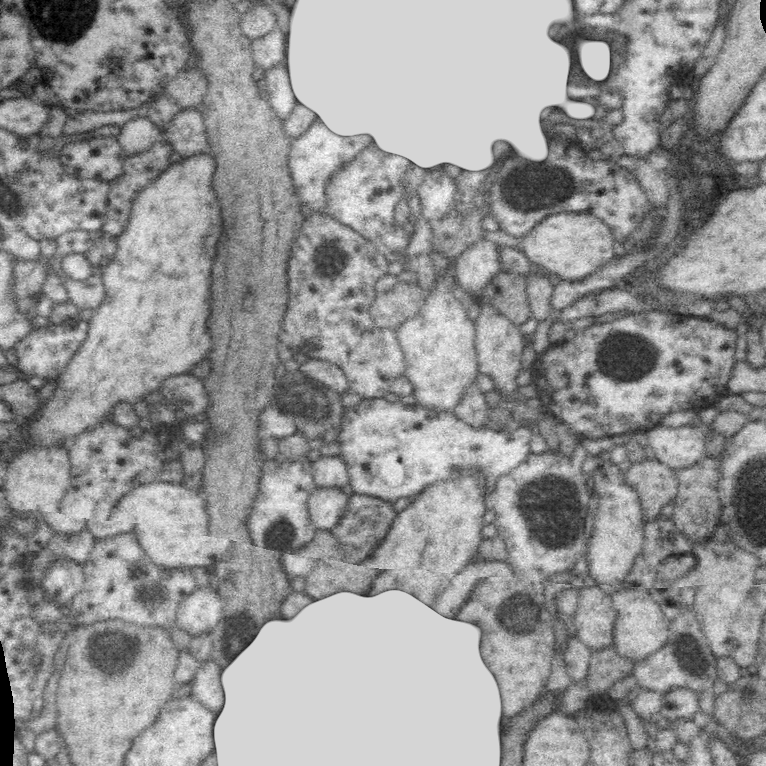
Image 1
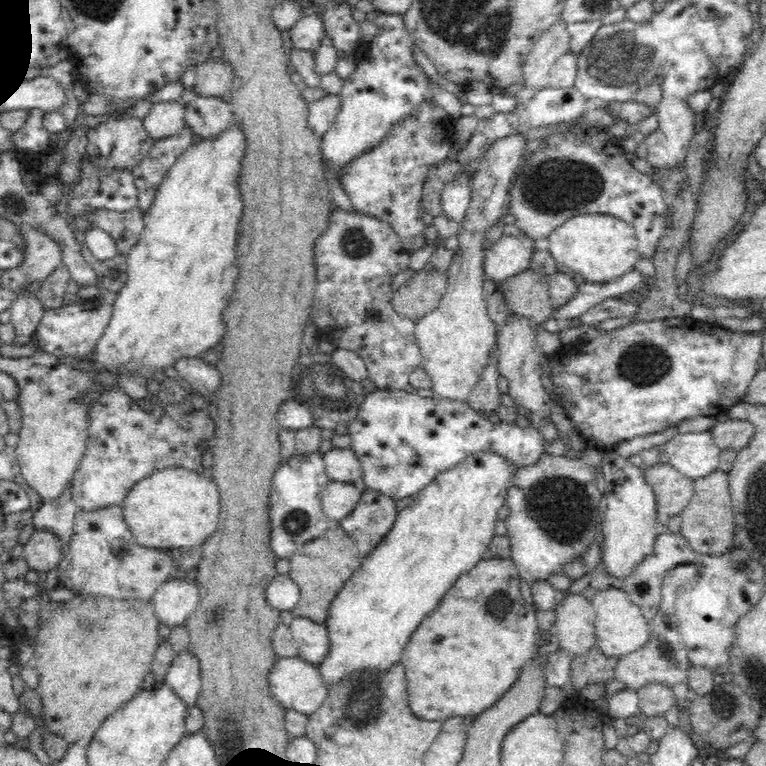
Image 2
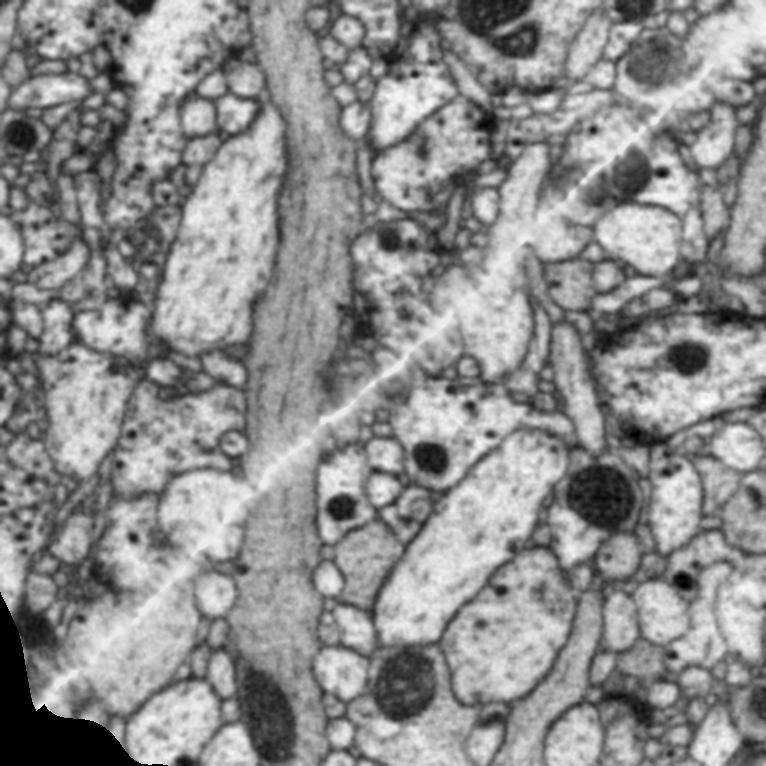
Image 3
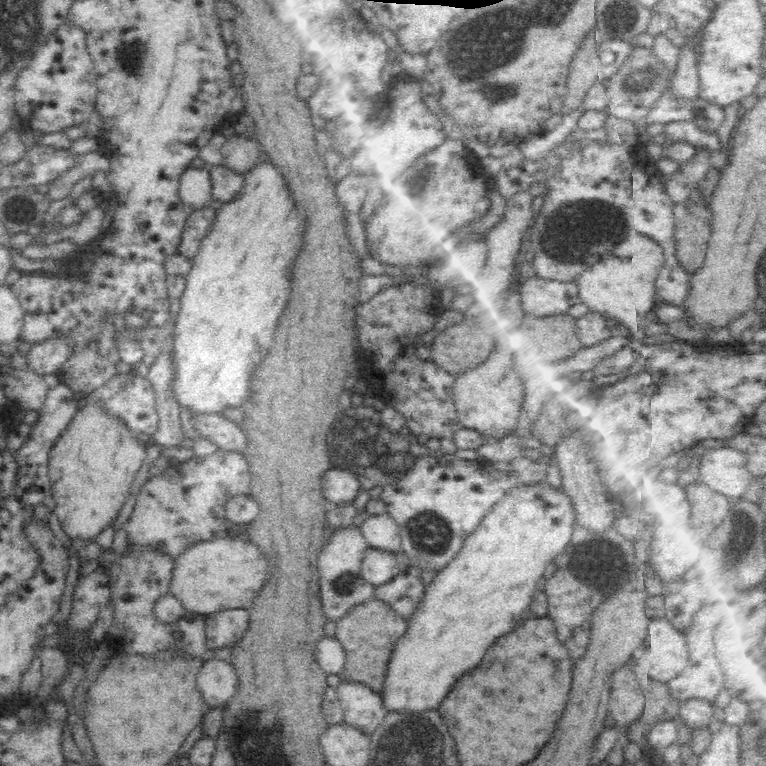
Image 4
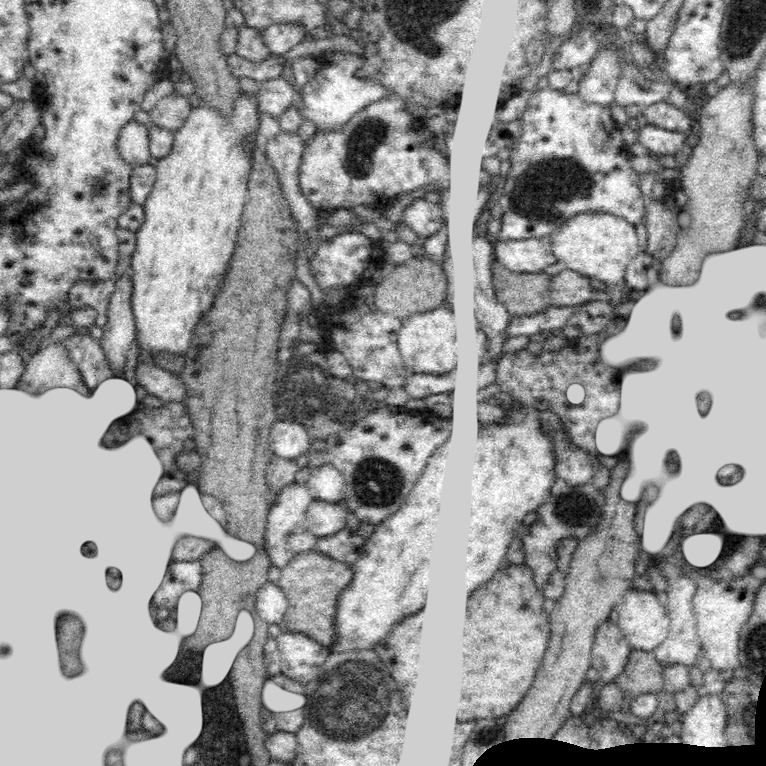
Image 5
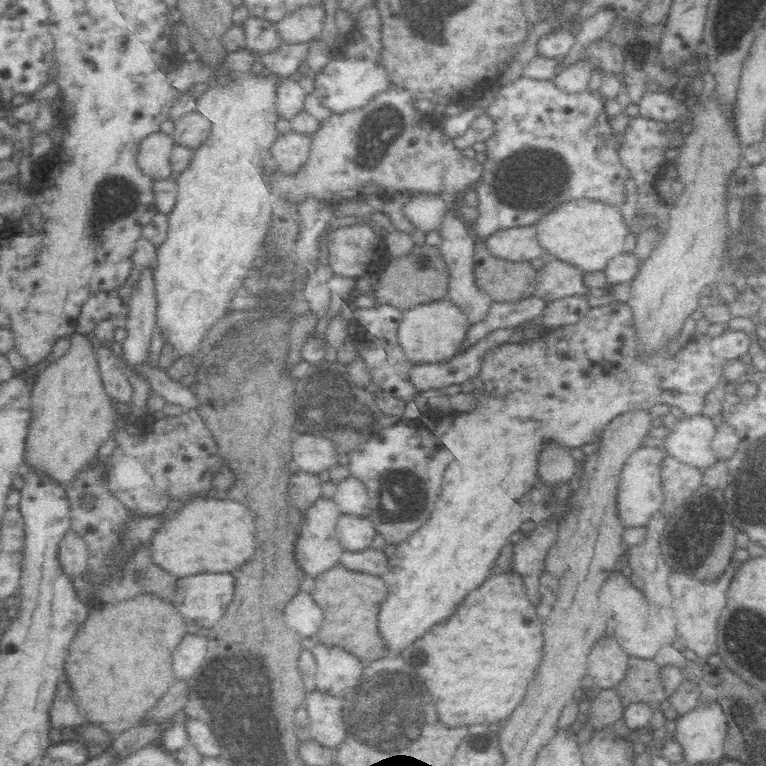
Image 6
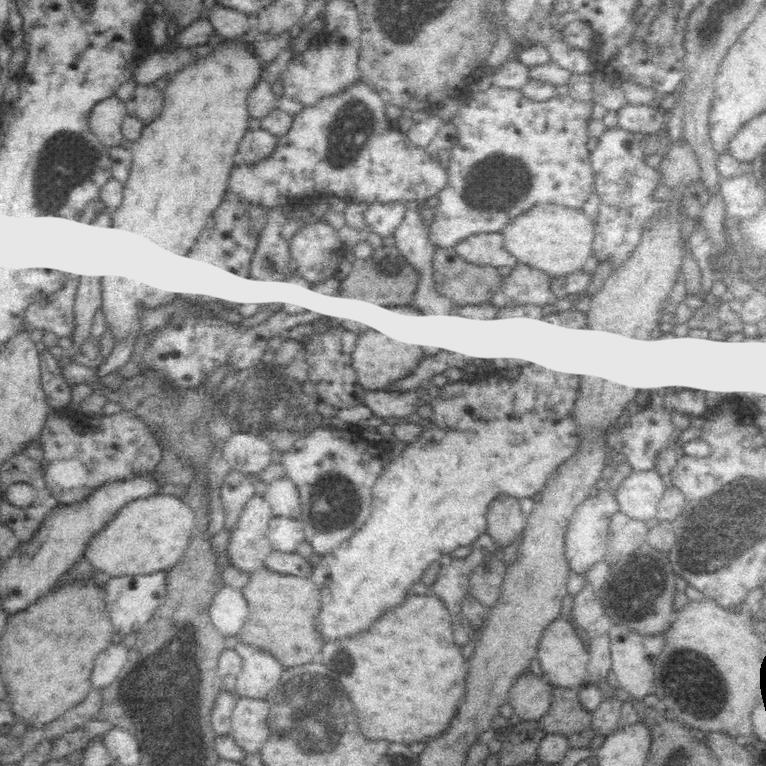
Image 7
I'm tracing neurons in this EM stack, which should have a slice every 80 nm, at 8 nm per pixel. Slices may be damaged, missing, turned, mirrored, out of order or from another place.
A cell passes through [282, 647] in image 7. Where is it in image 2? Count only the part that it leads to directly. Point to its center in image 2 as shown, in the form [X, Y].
[321, 568]

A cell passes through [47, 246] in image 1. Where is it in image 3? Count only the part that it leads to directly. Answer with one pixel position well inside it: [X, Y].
[51, 275]

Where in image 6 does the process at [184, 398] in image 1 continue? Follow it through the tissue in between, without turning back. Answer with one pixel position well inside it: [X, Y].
[174, 393]

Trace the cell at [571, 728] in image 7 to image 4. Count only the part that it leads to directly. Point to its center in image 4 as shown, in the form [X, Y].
[652, 704]

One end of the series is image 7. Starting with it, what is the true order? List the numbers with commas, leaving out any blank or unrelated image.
7, 6, 5, 4, 3, 2, 1

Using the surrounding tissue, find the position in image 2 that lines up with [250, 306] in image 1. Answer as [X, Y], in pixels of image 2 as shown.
[271, 292]

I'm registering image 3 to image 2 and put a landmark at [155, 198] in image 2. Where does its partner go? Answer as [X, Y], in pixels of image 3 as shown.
[190, 193]

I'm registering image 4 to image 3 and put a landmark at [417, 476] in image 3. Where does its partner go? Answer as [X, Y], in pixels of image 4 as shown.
[414, 549]

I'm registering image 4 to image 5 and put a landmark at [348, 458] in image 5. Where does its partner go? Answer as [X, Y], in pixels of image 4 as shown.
[402, 510]

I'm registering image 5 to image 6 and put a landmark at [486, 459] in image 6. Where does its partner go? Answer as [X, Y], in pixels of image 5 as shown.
[507, 469]

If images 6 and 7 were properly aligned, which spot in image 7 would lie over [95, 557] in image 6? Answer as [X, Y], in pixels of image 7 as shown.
[23, 554]

